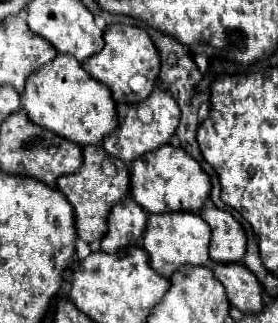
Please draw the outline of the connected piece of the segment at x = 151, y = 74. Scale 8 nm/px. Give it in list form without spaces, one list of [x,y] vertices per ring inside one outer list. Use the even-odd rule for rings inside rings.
[[[111,25],[105,29],[105,47],[99,55],[95,55],[95,59],[91,59],[91,63],[87,63],[85,71],[99,79],[101,83],[105,83],[111,93],[113,99],[117,103],[129,103],[131,101],[131,89],[129,89],[129,79],[133,75],[143,75],[149,81],[147,93],[155,89],[155,85],[159,83],[159,71],[161,71],[161,61],[159,61],[159,51],[155,47],[155,43],[151,43],[149,35],[145,29],[133,27],[133,25]]]

